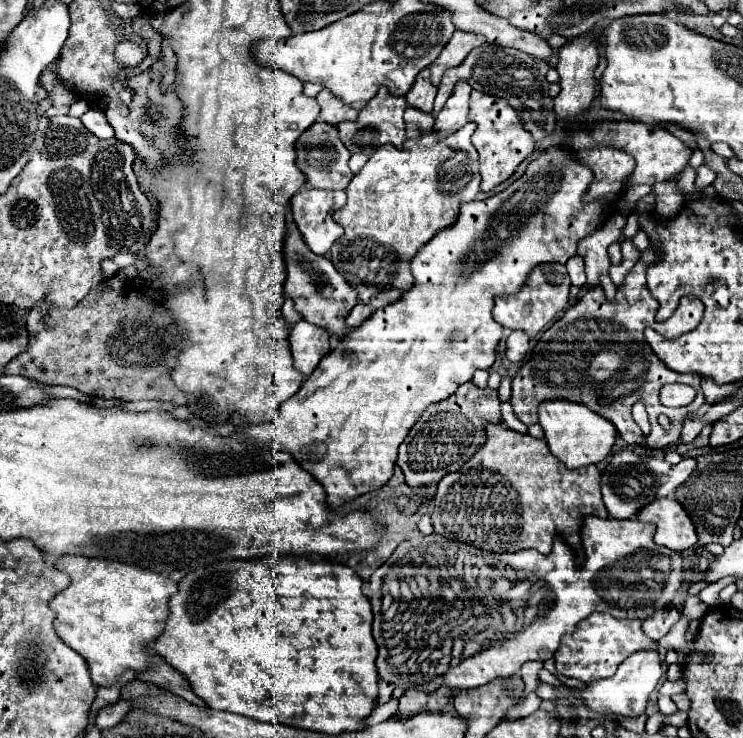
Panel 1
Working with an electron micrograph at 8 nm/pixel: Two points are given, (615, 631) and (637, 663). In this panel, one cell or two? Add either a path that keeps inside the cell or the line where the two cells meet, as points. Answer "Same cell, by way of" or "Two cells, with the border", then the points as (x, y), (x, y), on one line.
Two cells, with the border (587, 683), (597, 682), (598, 680), (613, 676), (618, 666), (626, 658), (640, 650), (657, 649)

